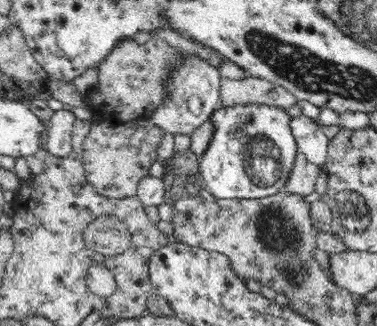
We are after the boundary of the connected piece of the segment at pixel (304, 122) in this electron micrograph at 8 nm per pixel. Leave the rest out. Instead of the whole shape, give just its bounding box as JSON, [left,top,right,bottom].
[289,114,330,171]

